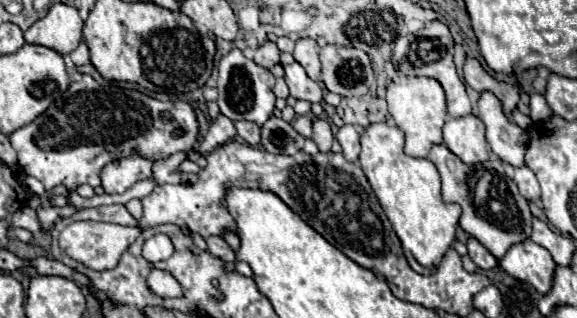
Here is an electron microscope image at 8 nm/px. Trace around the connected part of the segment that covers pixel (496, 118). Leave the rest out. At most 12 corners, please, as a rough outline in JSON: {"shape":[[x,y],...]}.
{"shape":[[492,93],[478,99],[492,151],[524,165],[528,133],[502,113]]}

